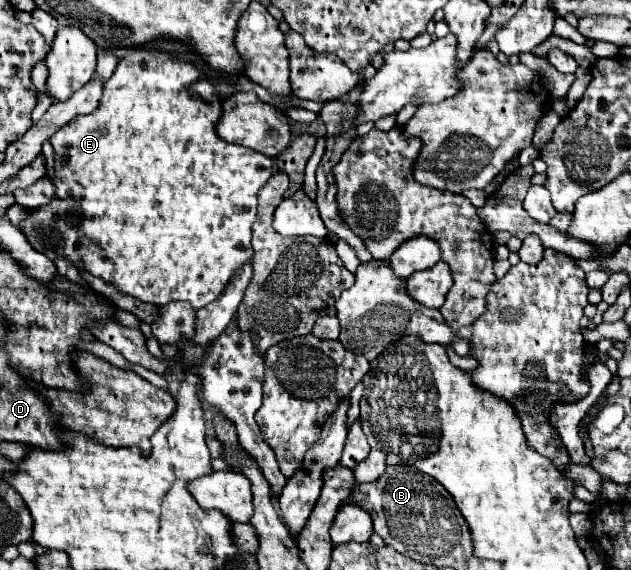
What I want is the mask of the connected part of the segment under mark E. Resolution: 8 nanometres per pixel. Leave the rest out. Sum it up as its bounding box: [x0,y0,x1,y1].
[23,49,273,309]

